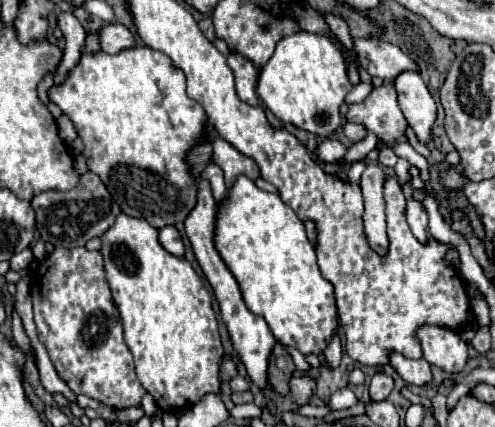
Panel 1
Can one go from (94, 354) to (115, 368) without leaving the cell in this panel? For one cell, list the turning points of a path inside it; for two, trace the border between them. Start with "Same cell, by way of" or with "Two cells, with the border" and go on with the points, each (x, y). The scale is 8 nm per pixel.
Same cell, by way of (112, 364)

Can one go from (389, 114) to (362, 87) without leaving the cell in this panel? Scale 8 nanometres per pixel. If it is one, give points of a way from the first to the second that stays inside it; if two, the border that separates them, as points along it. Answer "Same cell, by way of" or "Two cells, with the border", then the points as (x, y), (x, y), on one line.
Two cells, with the border (349, 105), (359, 103), (365, 100), (365, 98), (371, 93), (371, 90), (373, 90), (374, 87)

